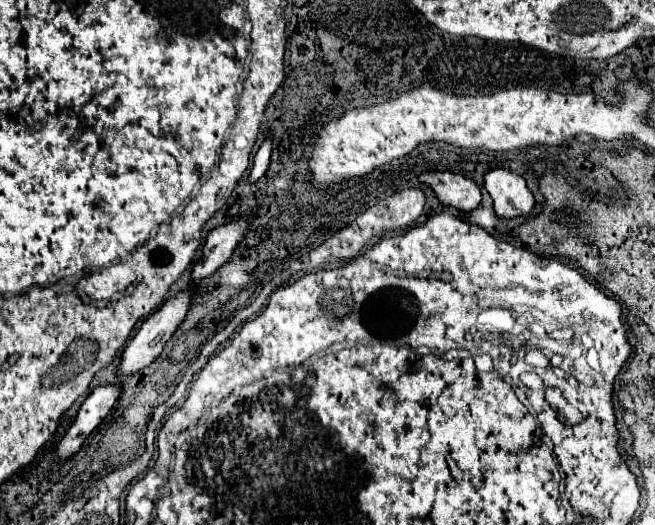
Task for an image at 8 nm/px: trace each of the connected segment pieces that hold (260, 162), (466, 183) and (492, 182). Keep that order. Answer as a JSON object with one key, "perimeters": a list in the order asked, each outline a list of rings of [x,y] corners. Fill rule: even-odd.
{"perimeters":[[[[265,141],[253,157],[253,165],[251,165],[251,173],[249,173],[251,183],[257,181],[261,175],[265,175],[267,167],[269,167],[269,155],[271,155],[271,141]]],[[[425,171],[419,175],[423,183],[429,183],[431,189],[435,191],[437,199],[443,205],[459,207],[465,211],[471,211],[479,205],[481,201],[481,191],[477,183],[461,173],[451,173],[451,171]]],[[[489,169],[483,175],[483,187],[491,195],[495,213],[499,217],[513,219],[519,215],[527,215],[535,205],[535,199],[527,189],[525,179],[513,171]]]]}

